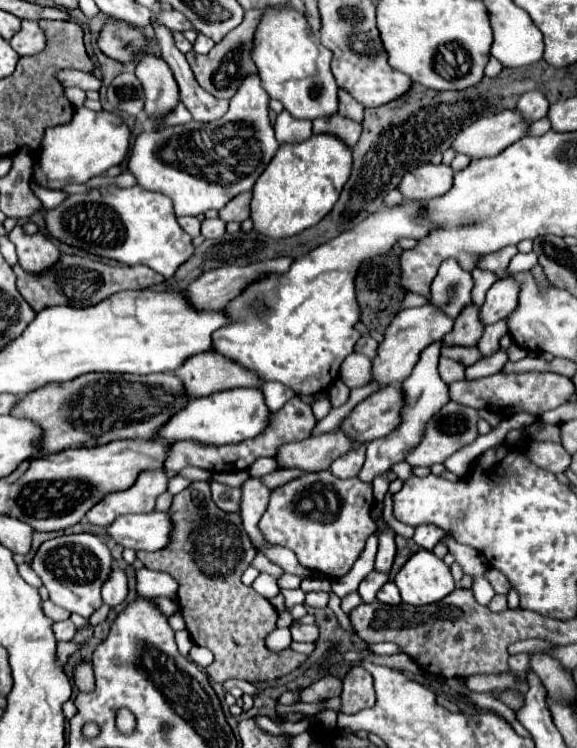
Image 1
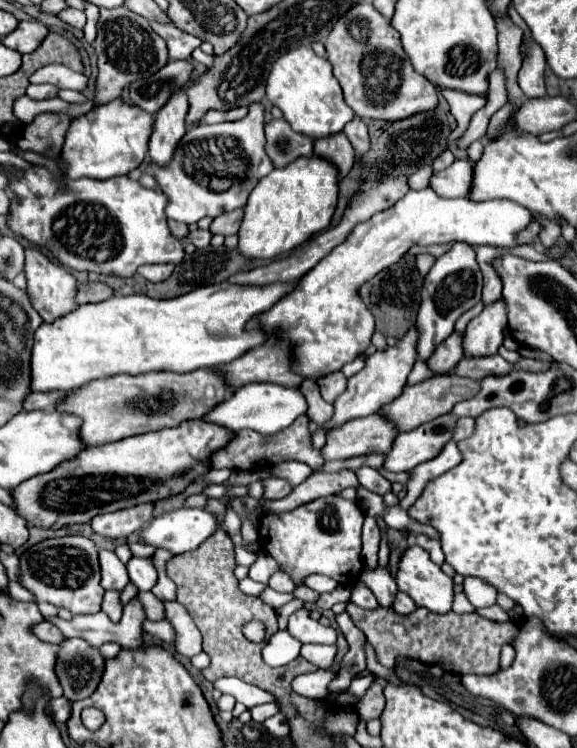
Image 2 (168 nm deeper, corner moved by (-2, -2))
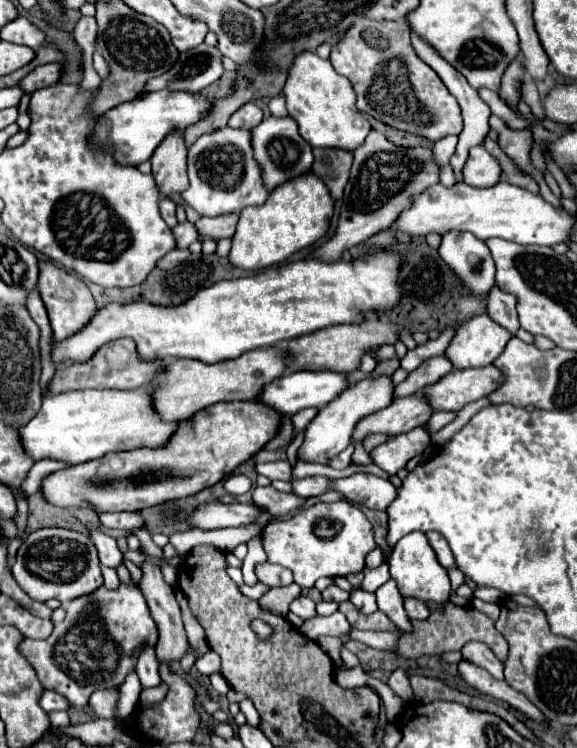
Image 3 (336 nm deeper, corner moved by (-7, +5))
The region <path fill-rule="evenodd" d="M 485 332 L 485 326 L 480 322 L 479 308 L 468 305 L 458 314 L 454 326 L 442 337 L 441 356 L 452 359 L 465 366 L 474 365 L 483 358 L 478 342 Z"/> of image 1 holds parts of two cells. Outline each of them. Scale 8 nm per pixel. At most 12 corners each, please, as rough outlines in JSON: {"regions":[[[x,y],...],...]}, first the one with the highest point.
{"regions":[[[468,305],[442,337],[443,346],[477,346],[485,326]],[[442,346],[441,356],[464,365],[483,358],[478,346]]]}

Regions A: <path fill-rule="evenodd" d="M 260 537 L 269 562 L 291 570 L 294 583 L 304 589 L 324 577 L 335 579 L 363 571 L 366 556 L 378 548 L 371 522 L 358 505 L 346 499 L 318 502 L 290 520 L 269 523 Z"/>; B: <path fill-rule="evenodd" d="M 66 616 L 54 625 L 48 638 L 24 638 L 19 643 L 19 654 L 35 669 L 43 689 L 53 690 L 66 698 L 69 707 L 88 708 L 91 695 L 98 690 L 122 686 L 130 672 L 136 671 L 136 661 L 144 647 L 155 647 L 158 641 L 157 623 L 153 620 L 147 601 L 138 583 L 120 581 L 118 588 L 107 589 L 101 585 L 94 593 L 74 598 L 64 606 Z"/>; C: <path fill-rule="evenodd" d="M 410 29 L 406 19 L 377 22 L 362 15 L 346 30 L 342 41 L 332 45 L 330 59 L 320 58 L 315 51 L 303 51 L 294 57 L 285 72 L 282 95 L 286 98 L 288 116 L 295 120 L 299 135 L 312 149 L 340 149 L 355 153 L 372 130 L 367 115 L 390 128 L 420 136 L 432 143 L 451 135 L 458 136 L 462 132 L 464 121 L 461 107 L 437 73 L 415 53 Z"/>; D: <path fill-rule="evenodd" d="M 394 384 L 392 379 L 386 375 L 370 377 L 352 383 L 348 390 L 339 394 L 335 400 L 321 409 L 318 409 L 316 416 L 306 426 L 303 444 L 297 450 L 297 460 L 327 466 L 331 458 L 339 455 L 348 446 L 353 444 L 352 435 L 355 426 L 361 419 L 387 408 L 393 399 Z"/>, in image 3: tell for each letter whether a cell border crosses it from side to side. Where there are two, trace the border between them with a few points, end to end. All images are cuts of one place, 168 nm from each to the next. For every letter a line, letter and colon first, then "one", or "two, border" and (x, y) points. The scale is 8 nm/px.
A: one
B: one
C: two, border (330, 59), (332, 67), (350, 83), (355, 94), (355, 105), (366, 116)
D: one

